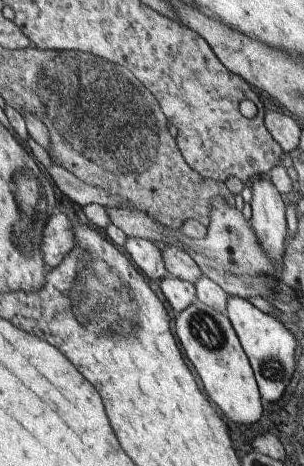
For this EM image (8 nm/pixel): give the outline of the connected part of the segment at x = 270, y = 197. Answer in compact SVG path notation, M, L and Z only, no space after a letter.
M266 176L252 186L250 222L260 239L264 252L276 263L282 262L284 239L288 233L281 192Z

